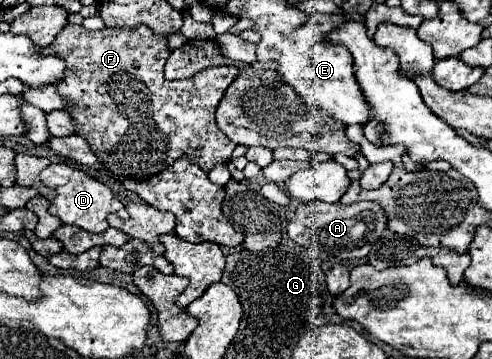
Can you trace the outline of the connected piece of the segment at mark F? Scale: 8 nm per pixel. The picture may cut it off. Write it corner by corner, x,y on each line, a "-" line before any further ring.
67,25
55,41
45,47
47,53
57,53
67,61
65,79
57,83
57,91
67,101
67,111
77,123
77,135
87,139
93,153
97,153
99,161
105,163
107,171
125,179
149,179
169,165
173,165
181,155
193,157
205,172
217,163
227,163
235,149
235,143
225,137
215,125
215,109
231,85
231,81
239,75
235,65
213,65
189,79
183,81
167,81
163,77
163,65
167,61
169,41
163,35
151,33
147,25
139,29
115,29
105,27
99,31
87,31
83,25

